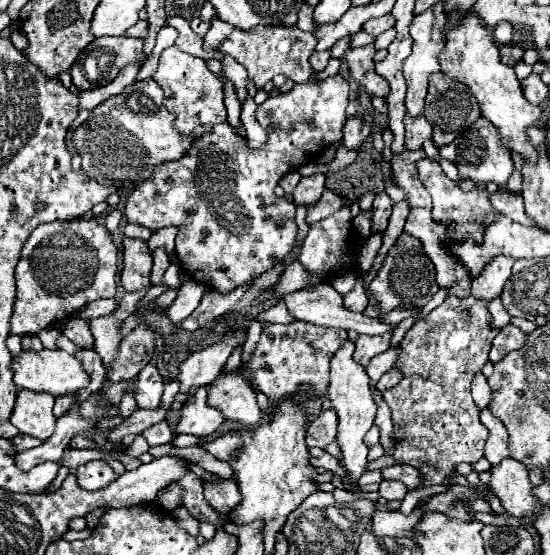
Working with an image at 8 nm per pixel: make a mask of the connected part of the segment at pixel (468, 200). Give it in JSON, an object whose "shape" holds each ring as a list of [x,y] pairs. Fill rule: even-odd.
{"shape":[[[428,158],[418,160],[418,176],[422,180],[422,184],[426,186],[426,190],[432,196],[432,218],[442,222],[442,224],[450,224],[456,222],[456,240],[464,240],[466,236],[472,236],[474,240],[482,240],[482,224],[488,222],[488,212],[494,210],[492,204],[486,198],[486,192],[476,190],[476,192],[462,192],[450,178],[446,178],[446,174],[442,172],[438,162],[432,162]]]}

